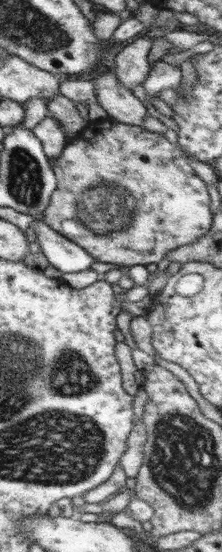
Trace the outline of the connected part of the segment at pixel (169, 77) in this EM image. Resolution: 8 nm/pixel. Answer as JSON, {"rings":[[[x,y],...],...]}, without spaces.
{"rings":[[[159,60],[149,70],[149,76],[143,80],[143,88],[147,91],[147,104],[153,106],[155,99],[159,99],[163,90],[175,89],[180,84],[181,68]]]}

